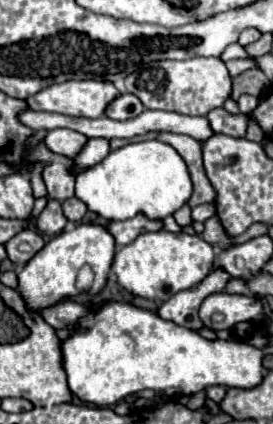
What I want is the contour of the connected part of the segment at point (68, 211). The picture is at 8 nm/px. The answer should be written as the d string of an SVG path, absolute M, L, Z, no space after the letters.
M76 196L70 198L70 200L64 200L64 202L62 202L62 210L64 210L64 216L66 216L70 222L80 222L82 216L88 212L86 204L82 204L82 200L78 200Z

